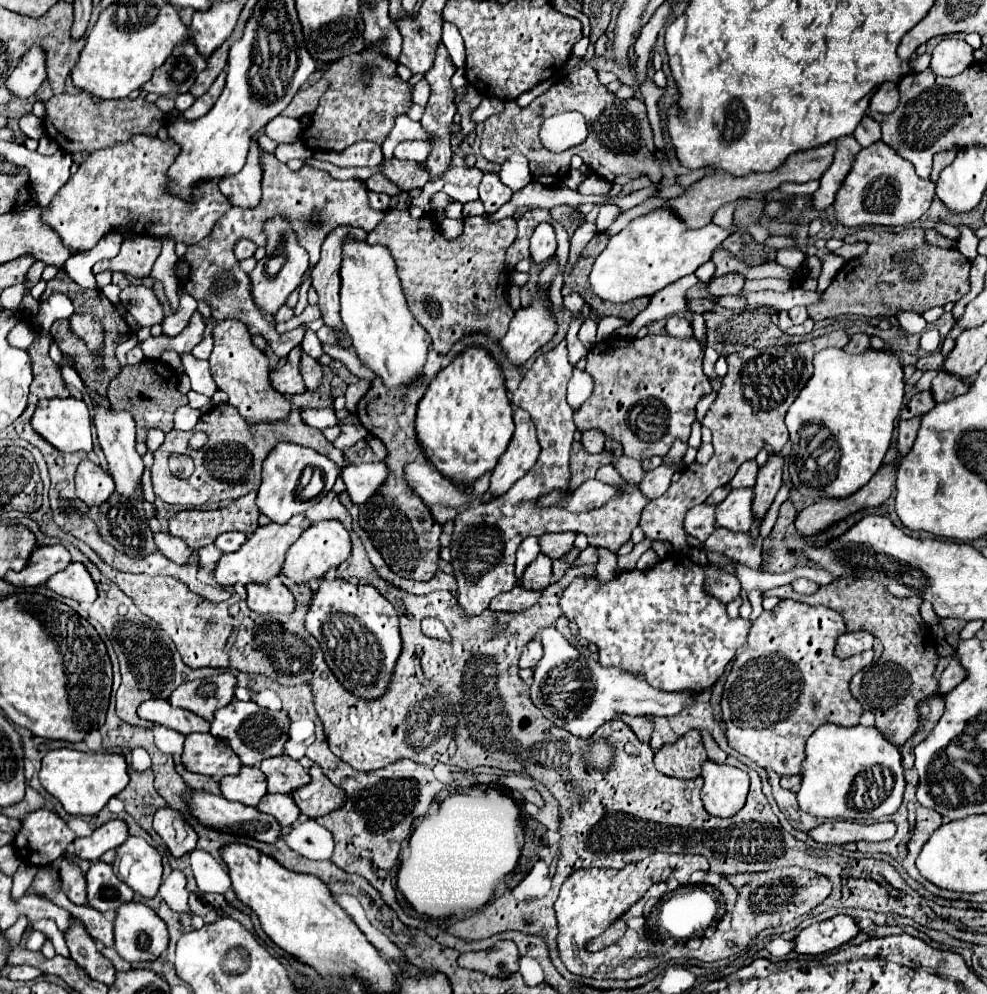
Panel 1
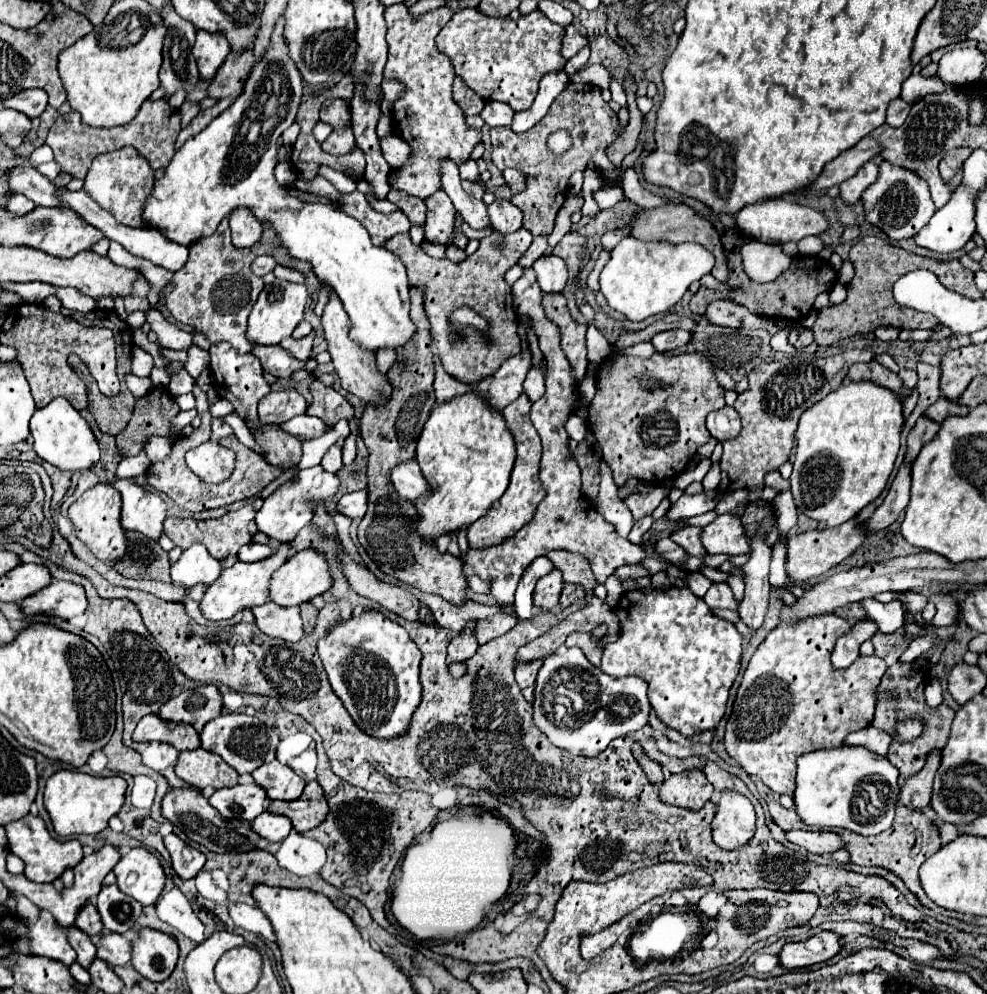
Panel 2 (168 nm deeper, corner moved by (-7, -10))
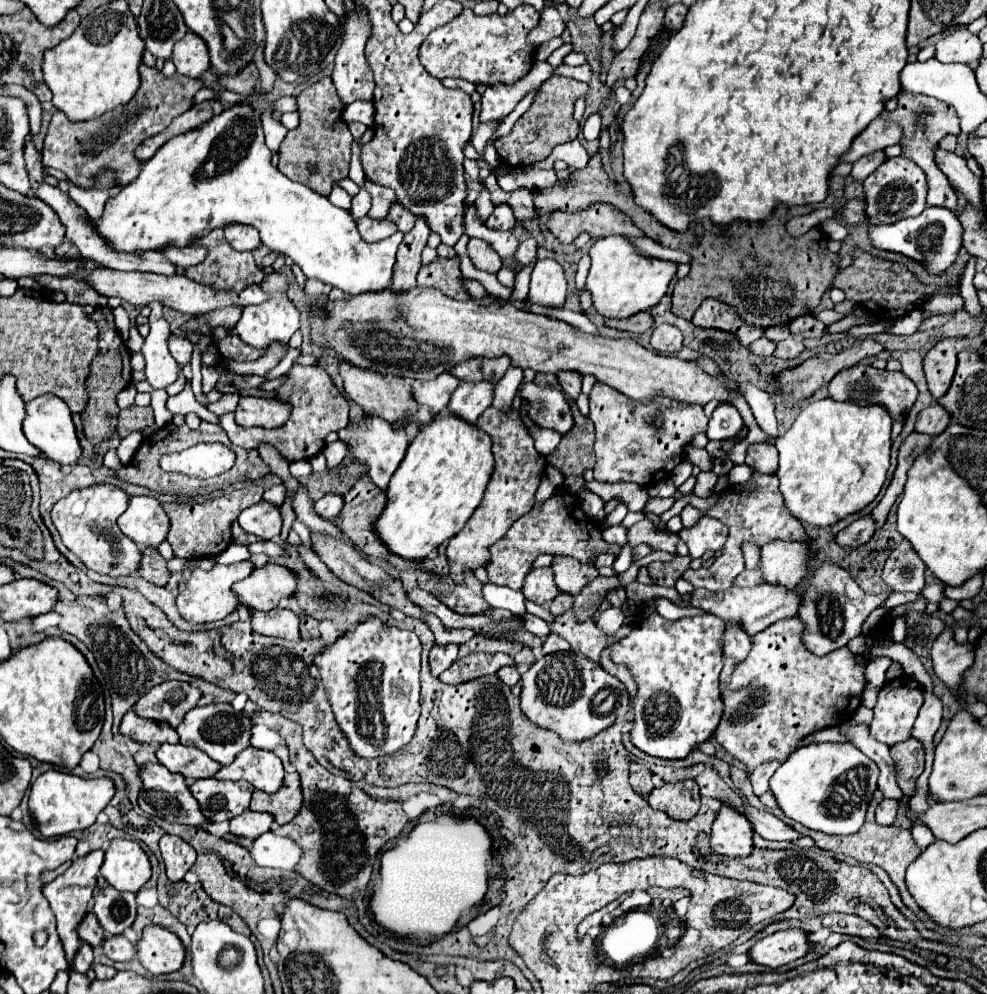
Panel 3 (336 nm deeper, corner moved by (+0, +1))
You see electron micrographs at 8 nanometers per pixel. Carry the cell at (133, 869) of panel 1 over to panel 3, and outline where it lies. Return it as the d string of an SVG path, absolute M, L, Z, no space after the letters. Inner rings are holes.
M118 838L106 850L100 874L116 890L138 892L150 880L152 866L138 842Z

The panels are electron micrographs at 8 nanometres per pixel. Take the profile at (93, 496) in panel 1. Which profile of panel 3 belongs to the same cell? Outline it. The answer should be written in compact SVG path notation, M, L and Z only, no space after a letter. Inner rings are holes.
M94 484L82 490L72 490L64 500L52 508L52 522L62 534L62 542L70 548L88 568L108 574L126 576L140 566L140 548L134 540L122 534L116 526L118 516L128 508L128 494L112 484Z

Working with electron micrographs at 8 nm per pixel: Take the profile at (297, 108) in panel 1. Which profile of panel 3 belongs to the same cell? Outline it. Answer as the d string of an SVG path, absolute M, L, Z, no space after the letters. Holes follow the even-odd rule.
M330 76L314 82L304 92L300 92L296 96L296 102L298 102L300 124L298 128L290 130L280 144L278 170L286 174L290 180L308 186L320 192L322 196L328 196L332 182L346 178L350 170L352 134L346 122L340 118L344 104L340 96L336 94L336 88Z

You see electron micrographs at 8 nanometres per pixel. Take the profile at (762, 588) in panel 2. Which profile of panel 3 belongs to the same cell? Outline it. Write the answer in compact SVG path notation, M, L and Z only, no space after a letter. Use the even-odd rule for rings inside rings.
M728 624L724 634L724 656L742 662L744 656L750 652L750 636L740 628L740 624Z

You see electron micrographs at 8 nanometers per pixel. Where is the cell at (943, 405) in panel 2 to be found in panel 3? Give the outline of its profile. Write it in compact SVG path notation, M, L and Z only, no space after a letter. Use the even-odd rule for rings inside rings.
M934 402L934 404L930 404L928 408L924 408L918 414L916 430L926 432L930 436L936 436L936 434L940 434L940 432L944 432L948 428L950 420L952 420L950 412L946 412L938 402Z

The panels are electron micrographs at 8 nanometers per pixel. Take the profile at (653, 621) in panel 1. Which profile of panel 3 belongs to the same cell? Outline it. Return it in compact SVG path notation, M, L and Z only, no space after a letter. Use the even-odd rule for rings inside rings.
M658 612L644 614L642 622L632 626L626 638L620 638L608 646L610 660L614 664L626 664L638 684L638 694L632 700L634 704L634 728L632 742L642 752L650 756L658 756L664 760L686 758L690 750L696 748L698 742L708 740L716 730L722 716L722 700L720 700L720 670L722 670L722 638L726 624L718 620L718 616L696 616L696 618L680 618L666 620Z

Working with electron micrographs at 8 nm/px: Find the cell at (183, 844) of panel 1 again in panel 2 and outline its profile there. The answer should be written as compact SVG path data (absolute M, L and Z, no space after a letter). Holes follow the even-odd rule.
M175 833L165 837L165 847L173 859L173 871L181 879L191 879L203 869L205 855L193 847L189 847L187 843L183 843Z

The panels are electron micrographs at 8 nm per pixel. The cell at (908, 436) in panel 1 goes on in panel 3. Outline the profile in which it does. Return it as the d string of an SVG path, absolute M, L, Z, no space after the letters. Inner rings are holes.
M872 514L860 516L856 522L846 526L842 532L836 534L836 542L840 546L860 546L868 542L868 538L874 534L876 520L872 520Z

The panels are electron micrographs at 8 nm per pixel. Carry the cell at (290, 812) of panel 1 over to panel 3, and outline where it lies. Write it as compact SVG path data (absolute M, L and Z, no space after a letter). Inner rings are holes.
M248 810L236 818L230 820L230 832L236 836L246 836L246 838L256 838L264 832L270 830L274 824L274 816L268 812L254 812Z

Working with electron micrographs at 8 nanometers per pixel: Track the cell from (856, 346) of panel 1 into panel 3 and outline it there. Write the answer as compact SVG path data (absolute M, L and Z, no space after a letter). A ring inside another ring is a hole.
M856 364L852 368L840 370L832 378L828 390L834 400L850 400L856 404L884 404L888 408L888 414L898 420L904 420L904 416L910 412L910 408L918 396L916 384L912 384L912 380L908 380L908 376L904 376L902 372L878 370L878 368L866 366L866 364ZM854 386L870 386L870 388L868 390L852 390Z

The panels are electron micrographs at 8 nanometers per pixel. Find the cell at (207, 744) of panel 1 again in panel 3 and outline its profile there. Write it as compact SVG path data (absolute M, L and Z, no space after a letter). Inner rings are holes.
M162 744L156 756L170 772L180 772L186 778L212 778L220 770L220 764L208 758L206 752L184 744Z

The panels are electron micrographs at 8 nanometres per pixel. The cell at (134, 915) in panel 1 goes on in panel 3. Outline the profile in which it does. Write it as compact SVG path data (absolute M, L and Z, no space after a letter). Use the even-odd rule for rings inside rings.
M146 926L136 944L138 962L152 974L170 974L184 962L184 946L176 934L162 926Z

